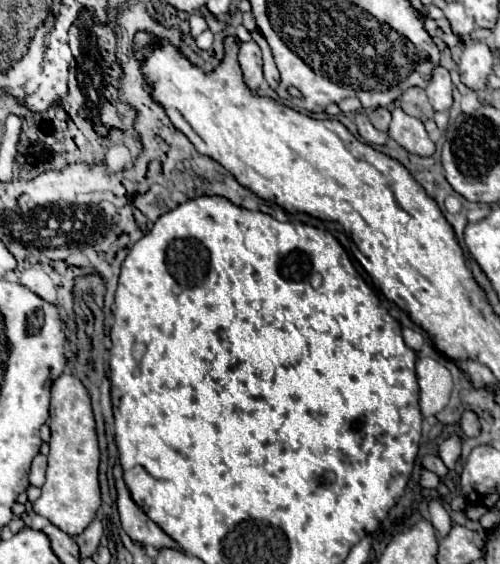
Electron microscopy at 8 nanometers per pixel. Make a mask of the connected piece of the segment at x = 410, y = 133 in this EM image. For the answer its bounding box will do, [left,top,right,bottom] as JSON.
[389,107,435,155]

